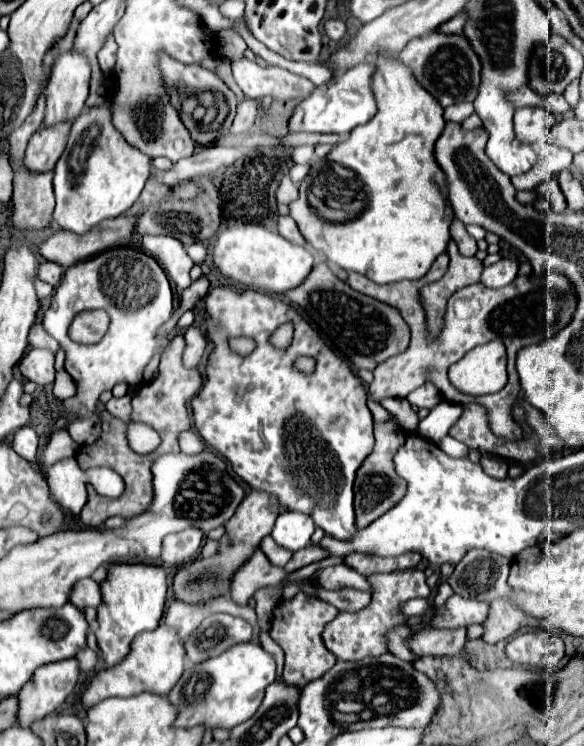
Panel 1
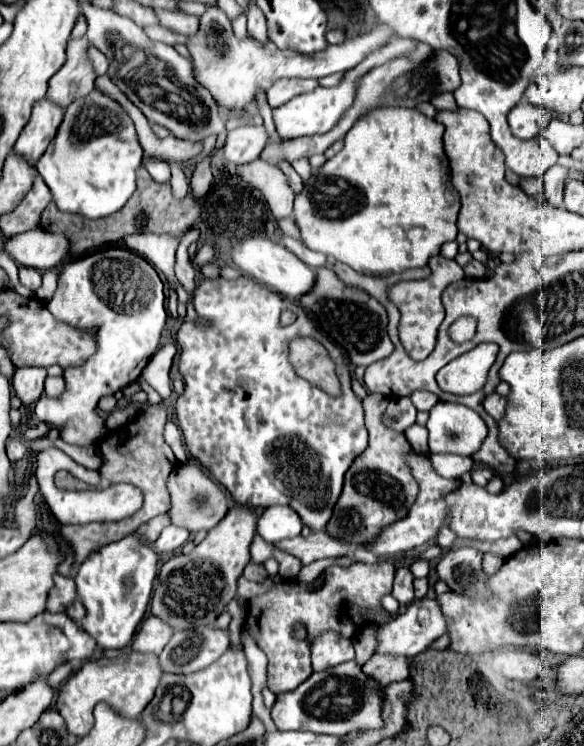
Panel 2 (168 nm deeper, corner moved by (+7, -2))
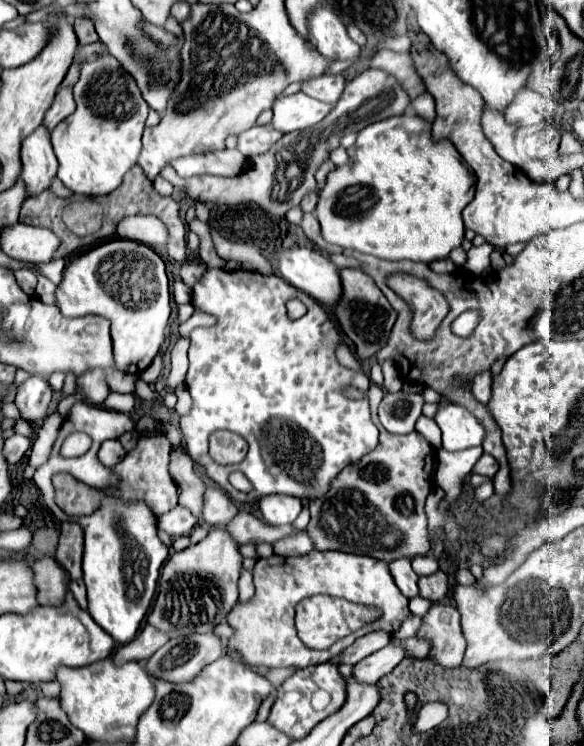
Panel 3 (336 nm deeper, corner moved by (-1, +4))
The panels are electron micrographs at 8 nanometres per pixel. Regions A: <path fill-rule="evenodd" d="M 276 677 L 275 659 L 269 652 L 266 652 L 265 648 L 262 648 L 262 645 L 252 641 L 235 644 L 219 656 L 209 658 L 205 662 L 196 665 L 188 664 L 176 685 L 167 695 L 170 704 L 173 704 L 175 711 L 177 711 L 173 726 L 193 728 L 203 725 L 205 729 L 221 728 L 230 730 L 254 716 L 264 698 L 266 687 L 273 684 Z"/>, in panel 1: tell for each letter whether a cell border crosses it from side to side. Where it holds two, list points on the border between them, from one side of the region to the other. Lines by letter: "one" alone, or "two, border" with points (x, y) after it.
A: one

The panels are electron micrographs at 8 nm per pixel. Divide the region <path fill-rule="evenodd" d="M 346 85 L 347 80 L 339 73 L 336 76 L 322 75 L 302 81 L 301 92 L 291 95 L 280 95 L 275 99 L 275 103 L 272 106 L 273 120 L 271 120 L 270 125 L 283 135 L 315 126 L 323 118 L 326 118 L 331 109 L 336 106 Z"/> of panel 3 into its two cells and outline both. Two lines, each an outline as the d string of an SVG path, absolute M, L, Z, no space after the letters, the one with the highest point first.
M342 74L322 75L302 81L302 91L313 99L321 100L335 107L345 90L347 80Z
M303 91L280 95L273 103L273 120L270 125L283 135L302 131L326 118L332 108L331 104L313 99Z

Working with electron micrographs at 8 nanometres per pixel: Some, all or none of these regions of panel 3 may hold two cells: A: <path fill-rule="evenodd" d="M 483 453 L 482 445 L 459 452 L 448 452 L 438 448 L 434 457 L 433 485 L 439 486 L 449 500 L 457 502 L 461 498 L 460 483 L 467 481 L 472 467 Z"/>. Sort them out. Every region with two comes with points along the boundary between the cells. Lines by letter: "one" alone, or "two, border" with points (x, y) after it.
A: one

